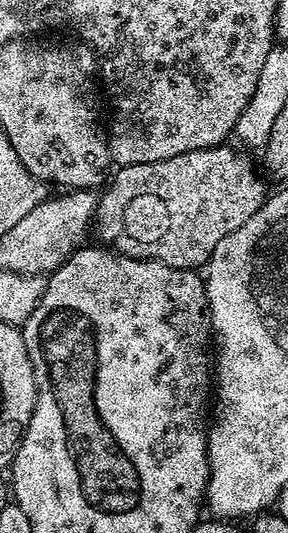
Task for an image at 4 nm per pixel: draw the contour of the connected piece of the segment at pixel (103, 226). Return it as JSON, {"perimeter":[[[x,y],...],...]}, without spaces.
{"perimeter":[[[226,147],[201,148],[188,154],[176,154],[176,158],[164,162],[119,167],[118,173],[113,173],[114,181],[113,176],[109,181],[110,189],[100,196],[100,215],[96,220],[96,232],[98,228],[102,239],[99,241],[121,256],[155,260],[177,268],[198,270],[209,264],[210,256],[222,239],[240,230],[240,226],[260,210],[268,195],[263,173],[254,169],[253,162],[244,153]]]}

